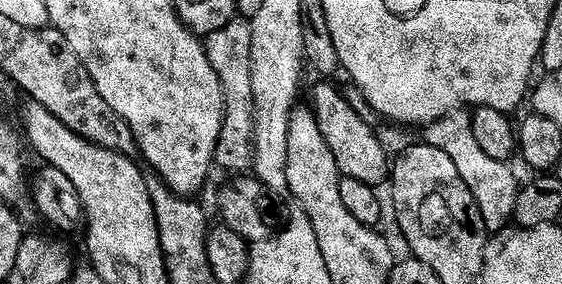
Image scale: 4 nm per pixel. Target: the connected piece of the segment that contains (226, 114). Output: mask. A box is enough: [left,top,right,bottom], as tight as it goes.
[204,17,253,173]

